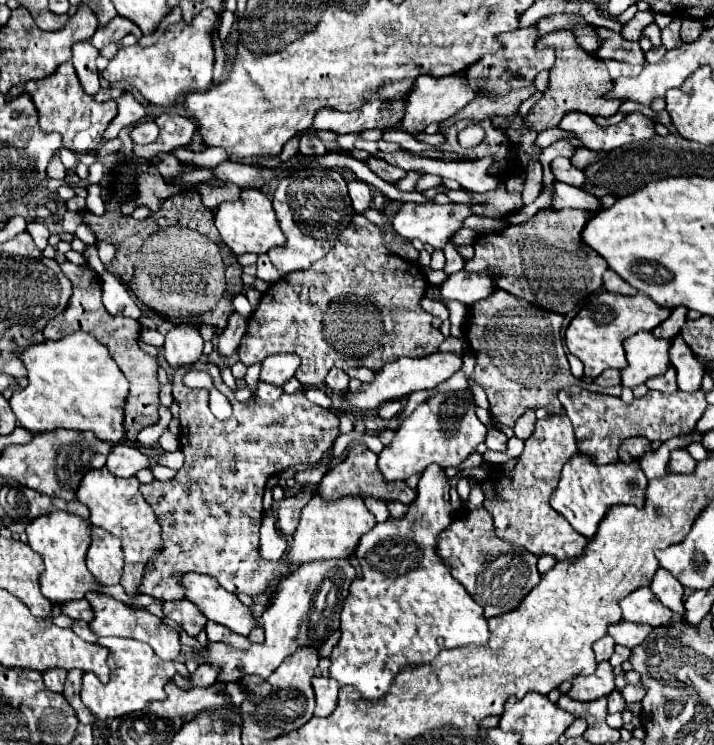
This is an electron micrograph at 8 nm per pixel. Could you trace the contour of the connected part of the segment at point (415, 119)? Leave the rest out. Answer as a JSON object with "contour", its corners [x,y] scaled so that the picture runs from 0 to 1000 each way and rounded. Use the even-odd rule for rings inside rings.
{"contour":[[[648,98],[623,102],[622,105],[609,105],[602,99],[587,101],[581,106],[578,121],[570,126],[570,134],[567,134],[567,153],[562,158],[564,177],[570,177],[570,180],[592,177],[601,166],[626,161],[640,148],[654,142],[665,132],[665,123],[651,110]]]}

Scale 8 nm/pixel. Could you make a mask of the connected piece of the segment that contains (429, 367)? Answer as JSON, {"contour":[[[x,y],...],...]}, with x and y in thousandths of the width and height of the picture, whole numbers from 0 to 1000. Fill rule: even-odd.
{"contour":[[[609,472],[604,478],[595,481],[559,481],[556,486],[548,486],[539,491],[539,497],[525,499],[525,513],[511,515],[503,526],[480,526],[478,537],[483,545],[514,553],[514,550],[528,550],[531,545],[550,540],[550,537],[562,537],[578,526],[587,523],[604,523],[612,515],[618,515],[620,510],[626,510],[629,505],[634,505],[640,497],[646,494],[646,481],[637,475],[620,475],[620,472]]]}

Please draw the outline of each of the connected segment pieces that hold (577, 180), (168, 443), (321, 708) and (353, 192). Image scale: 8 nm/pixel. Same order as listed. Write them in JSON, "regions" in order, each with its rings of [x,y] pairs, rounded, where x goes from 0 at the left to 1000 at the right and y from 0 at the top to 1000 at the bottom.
{"regions":[[[[777,212],[772,217],[772,231],[775,231],[777,242],[794,244],[794,247],[803,247],[803,250],[811,250],[811,252],[817,247],[817,231],[803,226],[797,212]]],[[[231,577],[231,580],[225,583],[225,588],[223,588],[223,599],[225,599],[228,604],[245,607],[245,604],[254,601],[254,596],[251,596],[251,585],[248,585],[248,583],[239,583],[237,577]]],[[[440,907],[436,917],[444,937],[441,961],[461,961],[472,945],[475,918],[466,910],[455,907]]],[[[492,242],[489,244],[489,263],[492,263],[494,279],[497,279],[500,287],[511,285],[520,277],[520,271],[522,271],[522,260],[520,260],[517,247],[511,247],[506,242]]]]}

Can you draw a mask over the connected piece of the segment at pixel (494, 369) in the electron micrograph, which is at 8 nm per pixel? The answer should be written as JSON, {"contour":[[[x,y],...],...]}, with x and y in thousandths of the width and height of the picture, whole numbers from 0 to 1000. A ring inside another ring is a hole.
{"contour":[[[693,387],[685,395],[685,400],[676,400],[674,405],[665,405],[657,413],[651,456],[654,456],[660,475],[668,483],[660,507],[679,521],[682,534],[685,534],[685,550],[699,566],[718,572],[721,564],[738,548],[763,548],[769,556],[783,556],[789,550],[780,534],[780,526],[797,515],[805,515],[808,510],[797,497],[797,486],[794,486],[789,456],[786,456],[786,435],[789,435],[786,421],[758,416],[735,403],[718,400],[702,387]]]}

